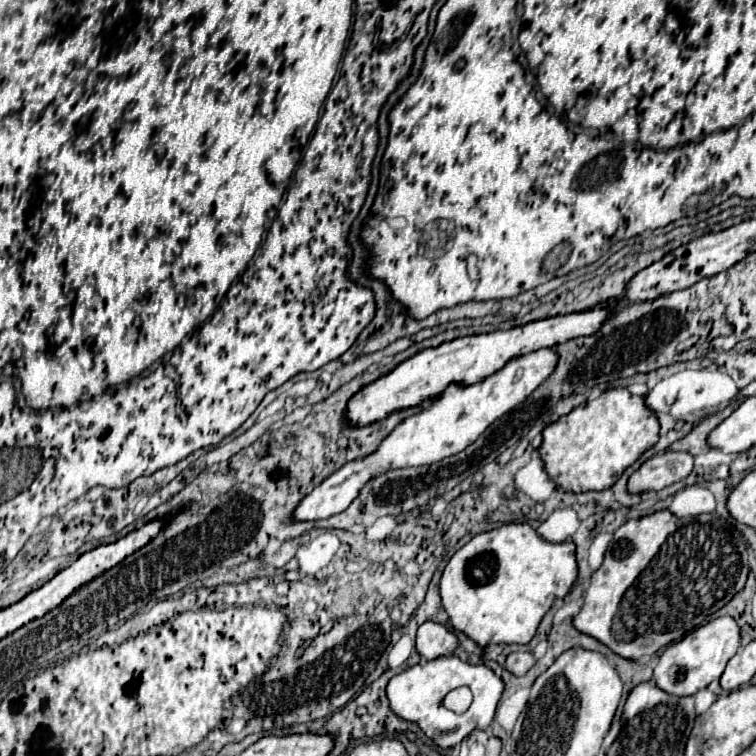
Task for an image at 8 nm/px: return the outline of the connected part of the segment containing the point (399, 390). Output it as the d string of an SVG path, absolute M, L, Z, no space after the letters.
M607 300L605 304L595 304L593 308L581 312L535 320L505 332L499 330L491 334L455 338L451 342L439 344L437 348L425 348L401 362L389 374L373 380L357 394L353 394L345 408L345 422L353 424L353 428L361 428L365 424L375 424L377 420L383 420L393 412L423 406L429 400L437 400L437 396L441 396L441 392L445 392L449 384L479 384L481 380L485 380L485 376L491 376L493 372L497 372L497 368L503 368L509 360L513 360L513 356L525 356L525 352L553 348L577 336L593 336L593 332L597 332L597 328L601 328L601 324L605 324L605 320L613 316L613 312L619 312L619 302Z

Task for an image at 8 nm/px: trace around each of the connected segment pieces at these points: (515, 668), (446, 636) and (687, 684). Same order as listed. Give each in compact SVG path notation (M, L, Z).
M513 652L507 656L505 668L515 676L523 676L533 664L535 664L535 656L531 652Z
M425 622L419 626L417 632L417 652L427 658L435 660L439 656L449 656L457 648L457 636L449 632L443 624Z
M731 616L715 618L689 632L683 640L669 644L665 652L659 656L653 680L661 690L673 696L693 696L699 690L707 688L713 680L721 678L729 658L735 656L739 644L741 644L741 632L737 622Z

